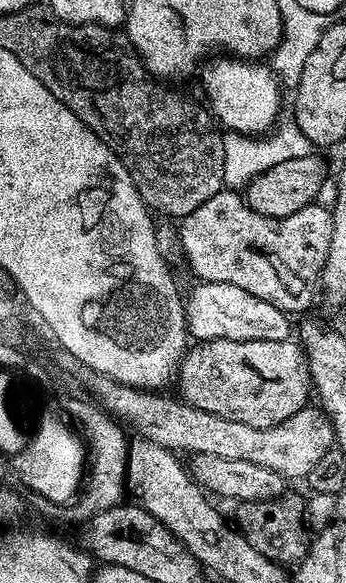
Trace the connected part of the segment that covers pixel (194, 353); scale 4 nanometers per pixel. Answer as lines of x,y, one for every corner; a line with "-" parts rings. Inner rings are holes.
293,339
288,340
203,340
195,343
193,346
187,347
184,355
176,368
176,384
178,380
178,388
181,399
200,410
208,410
208,414
216,414
220,418
228,418
232,422
244,422
244,426
256,426
257,428
267,428
268,426
276,426
280,422
284,422
288,418
292,418
292,414
296,414
300,409
307,407
306,390
310,388
310,376
308,373
308,364
304,359
303,351

